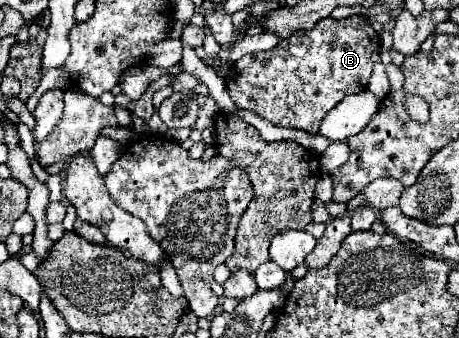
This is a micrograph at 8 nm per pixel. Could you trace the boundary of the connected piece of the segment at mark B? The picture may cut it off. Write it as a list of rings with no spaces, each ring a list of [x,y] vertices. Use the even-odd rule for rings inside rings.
[[[349,16],[343,20],[323,18],[311,32],[289,36],[287,40],[281,40],[275,48],[267,52],[243,56],[229,68],[225,76],[225,86],[231,100],[239,108],[247,108],[259,114],[261,118],[273,122],[275,126],[297,128],[309,134],[317,134],[321,120],[331,108],[335,108],[347,94],[359,94],[367,90],[373,64],[381,62],[379,52],[381,52],[381,38],[365,16]]]

